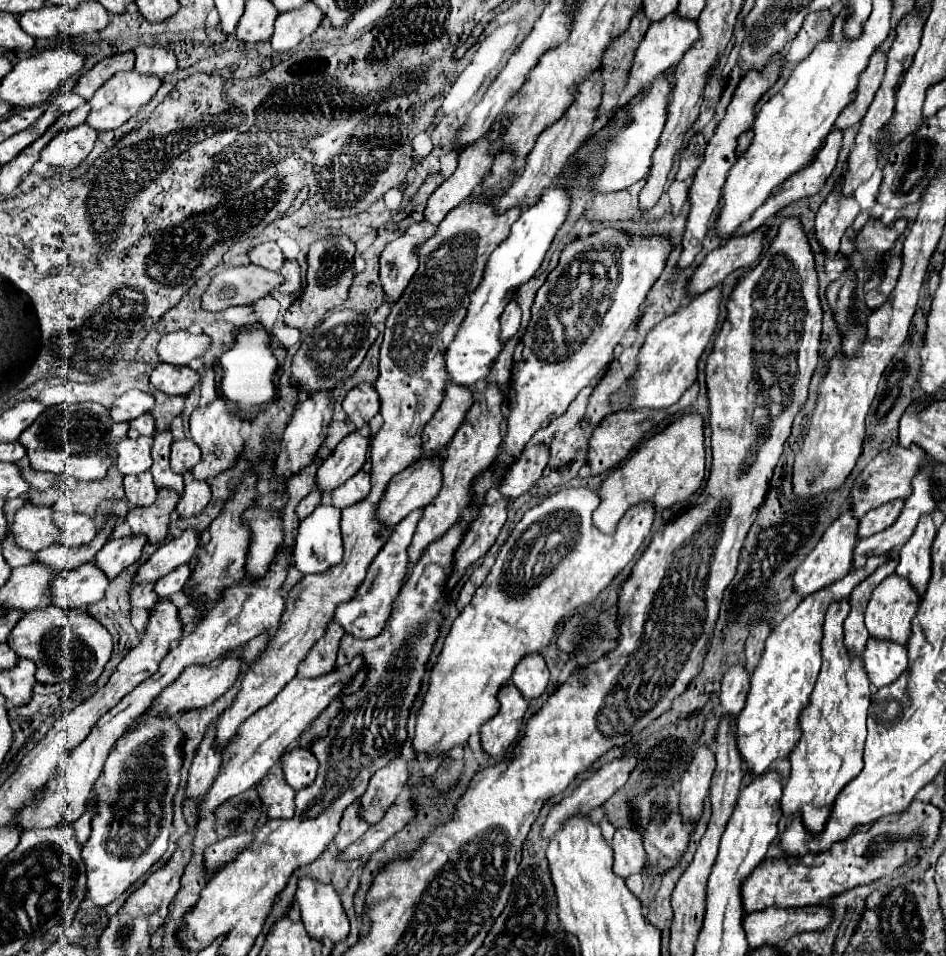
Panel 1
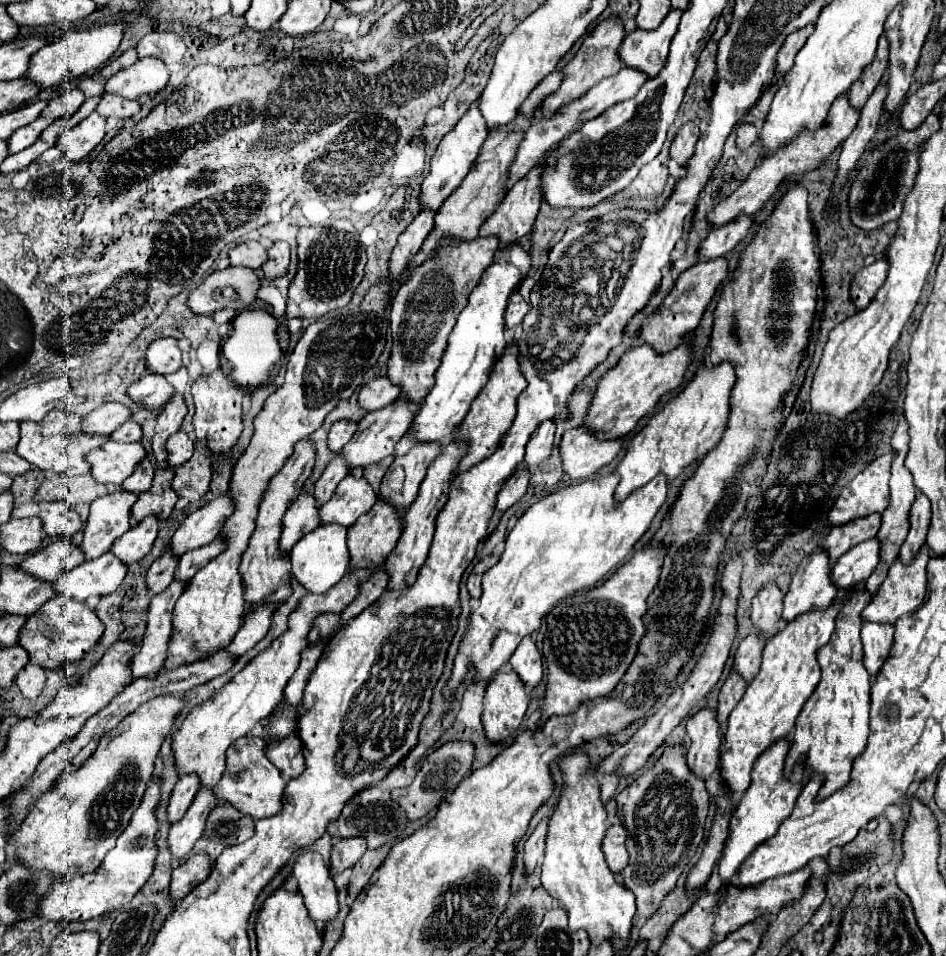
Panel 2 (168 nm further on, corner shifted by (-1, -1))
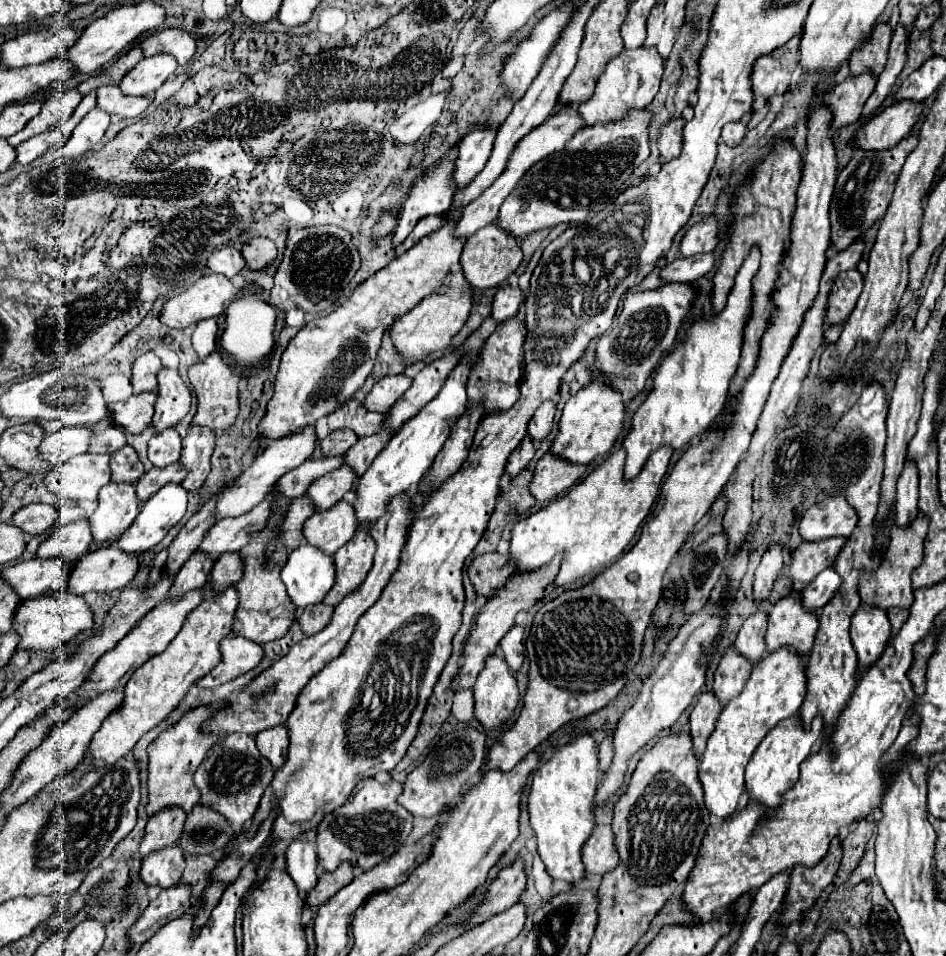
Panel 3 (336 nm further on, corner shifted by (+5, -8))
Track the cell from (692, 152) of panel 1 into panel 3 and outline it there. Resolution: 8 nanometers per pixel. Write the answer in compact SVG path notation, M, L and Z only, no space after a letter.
M676 119L672 123L666 123L662 127L662 133L658 137L658 149L660 149L660 157L662 161L670 161L676 159L682 153L682 129L684 129L686 121L684 119Z

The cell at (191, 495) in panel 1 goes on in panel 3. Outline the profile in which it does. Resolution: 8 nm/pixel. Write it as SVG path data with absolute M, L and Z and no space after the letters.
M190 427L182 439L180 463L188 471L182 487L186 491L198 491L210 473L210 455L214 451L214 433L208 427Z

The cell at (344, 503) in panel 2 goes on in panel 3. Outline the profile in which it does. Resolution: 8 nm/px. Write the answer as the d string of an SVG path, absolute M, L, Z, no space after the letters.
M340 499L330 509L320 511L320 515L312 515L306 521L304 537L308 543L320 547L322 551L328 551L328 555L334 555L340 545L352 539L358 527L360 521L356 519L354 505L346 499Z

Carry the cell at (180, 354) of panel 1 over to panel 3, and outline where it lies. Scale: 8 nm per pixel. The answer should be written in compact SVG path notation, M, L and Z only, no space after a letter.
M146 351L134 361L132 367L132 387L134 393L144 393L144 391L156 391L158 389L158 371L160 371L162 361L154 351Z

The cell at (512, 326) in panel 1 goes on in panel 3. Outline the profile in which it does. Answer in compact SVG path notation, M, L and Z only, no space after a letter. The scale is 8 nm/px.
M502 287L496 291L494 295L494 305L492 305L492 319L496 323L504 323L508 319L512 319L522 303L522 293L520 289L512 289L512 287Z

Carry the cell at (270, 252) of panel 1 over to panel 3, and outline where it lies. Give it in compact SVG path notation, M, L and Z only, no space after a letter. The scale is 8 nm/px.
M224 247L224 249L216 251L208 259L206 265L214 273L222 273L222 275L228 275L228 279L232 279L234 275L238 275L246 267L246 259L242 257L240 249L236 249L236 247Z

